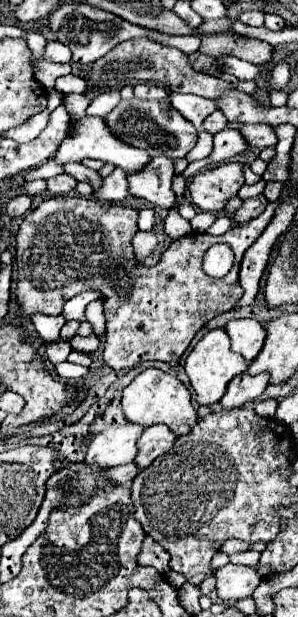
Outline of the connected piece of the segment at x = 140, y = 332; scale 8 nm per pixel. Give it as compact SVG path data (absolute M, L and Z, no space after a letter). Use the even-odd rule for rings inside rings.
M53 196L43 200L33 212L27 214L19 232L17 232L17 302L25 318L31 314L49 314L59 316L69 298L85 292L97 290L103 298L103 310L107 318L107 340L105 340L105 364L113 370L131 370L147 360L175 362L187 350L193 336L215 316L229 312L237 306L243 288L239 286L239 264L245 250L257 240L257 236L269 224L277 202L269 202L267 210L241 228L231 228L223 236L209 234L189 234L177 238L177 250L167 250L163 254L163 266L141 266L133 254L131 238L137 232L137 210L119 206L119 204L101 204L95 198L81 196ZM215 244L229 244L235 252L235 264L223 278L211 278L203 272L203 256Z

